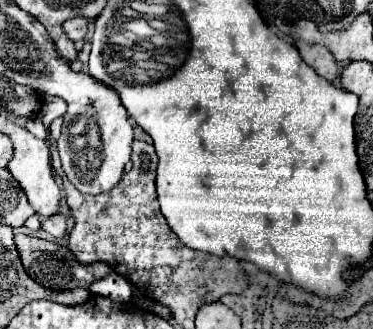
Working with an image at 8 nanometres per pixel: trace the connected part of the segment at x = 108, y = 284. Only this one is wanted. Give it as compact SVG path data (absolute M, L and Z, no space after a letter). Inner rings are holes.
M109 273L105 279L99 279L95 281L89 291L93 295L101 295L101 297L107 297L115 303L127 303L131 301L131 291L133 291L133 285L119 273Z

